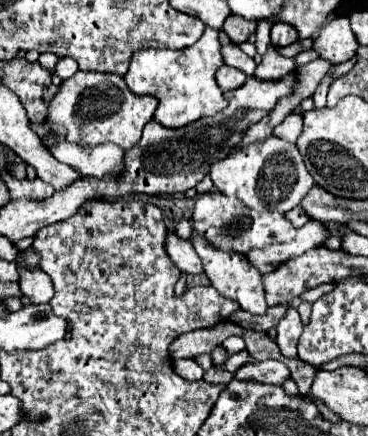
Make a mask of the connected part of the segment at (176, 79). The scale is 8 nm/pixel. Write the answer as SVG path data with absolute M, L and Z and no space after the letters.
M205 28L203 36L185 50L137 50L133 54L125 82L133 94L151 94L159 100L155 120L167 128L187 126L203 116L213 116L227 106L221 88L215 82L215 72L223 64L217 30Z

